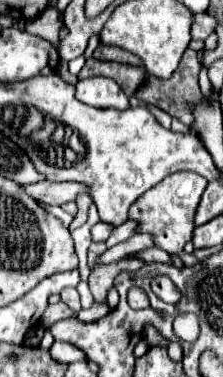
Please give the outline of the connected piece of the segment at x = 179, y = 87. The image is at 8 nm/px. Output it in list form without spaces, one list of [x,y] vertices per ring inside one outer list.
[[[186,49],[180,61],[180,67],[174,71],[170,79],[156,79],[148,77],[146,85],[138,89],[136,97],[146,105],[160,107],[168,115],[180,119],[182,123],[192,123],[190,105],[200,99],[199,86],[200,63],[196,59],[194,49]]]

